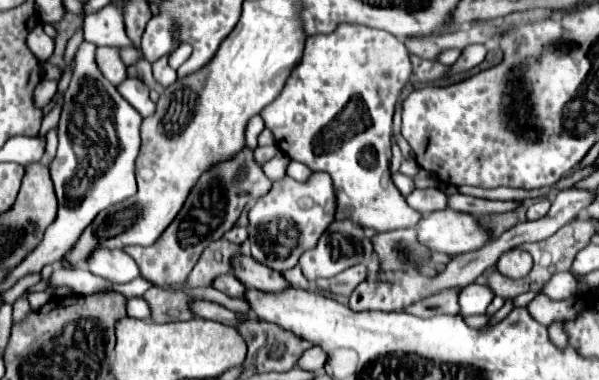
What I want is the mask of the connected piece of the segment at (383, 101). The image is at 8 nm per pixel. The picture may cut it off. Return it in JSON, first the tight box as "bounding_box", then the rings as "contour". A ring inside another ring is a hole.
{"bounding_box":[260,25,422,233],"contour":[[[340,25],[330,35],[306,39],[302,61],[280,95],[260,113],[292,161],[330,173],[338,205],[336,221],[350,219],[362,229],[382,233],[416,227],[422,219],[390,179],[392,115],[410,71],[410,55],[394,35],[362,25]]]}

